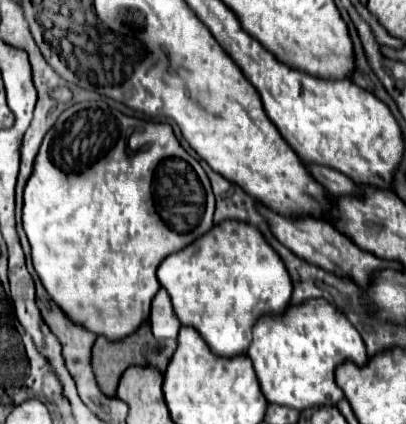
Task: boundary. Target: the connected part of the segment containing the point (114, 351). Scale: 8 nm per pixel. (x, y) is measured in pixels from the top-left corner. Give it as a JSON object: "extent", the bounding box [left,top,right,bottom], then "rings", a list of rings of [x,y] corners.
{"extent":[91,323,177,397],"rings":[[[143,323],[133,335],[129,335],[123,341],[117,341],[117,343],[107,341],[105,337],[97,337],[97,341],[93,345],[93,353],[91,353],[91,365],[93,365],[93,373],[95,373],[95,379],[97,379],[101,393],[107,397],[113,397],[117,383],[119,383],[119,375],[131,365],[139,365],[139,367],[149,365],[149,367],[155,367],[161,373],[165,373],[165,369],[167,369],[167,365],[175,353],[175,347],[177,347],[177,341],[173,341],[173,339],[157,341],[151,333],[149,323]]]}

